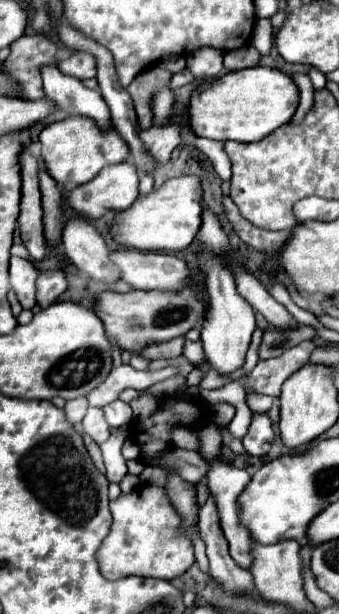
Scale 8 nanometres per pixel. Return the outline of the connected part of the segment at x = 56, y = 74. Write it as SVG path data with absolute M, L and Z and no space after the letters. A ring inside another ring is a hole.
M57 66L41 68L41 76L47 98L53 100L59 110L93 118L99 132L111 130L109 106L105 104L99 90L89 90L81 80L63 74Z

